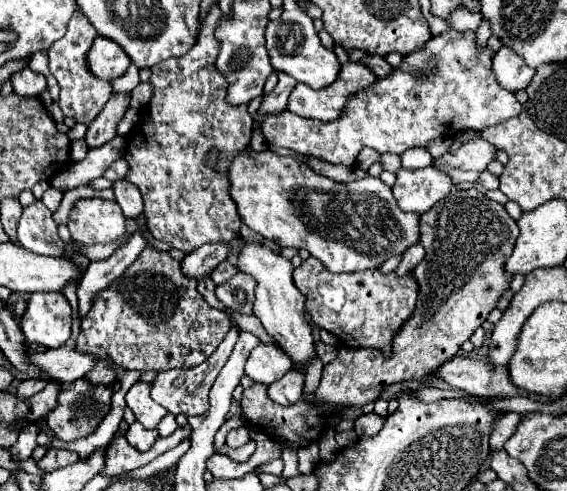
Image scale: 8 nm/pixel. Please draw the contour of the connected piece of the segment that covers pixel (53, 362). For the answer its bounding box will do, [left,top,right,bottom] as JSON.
[27,330,97,384]

